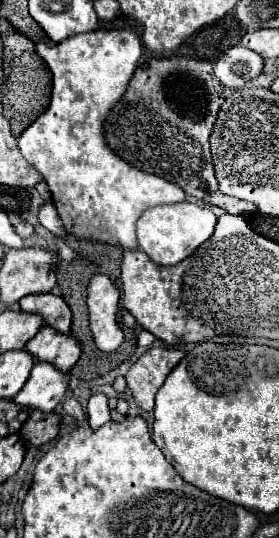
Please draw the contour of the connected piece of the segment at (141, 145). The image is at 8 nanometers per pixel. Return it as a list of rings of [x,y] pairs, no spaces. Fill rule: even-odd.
[[[142,55],[126,95],[106,119],[108,145],[130,165],[178,185],[204,203],[222,207],[232,215],[254,213],[256,207],[252,203],[218,191],[208,137],[222,103],[224,93],[220,81],[214,77],[212,63],[188,57]]]

